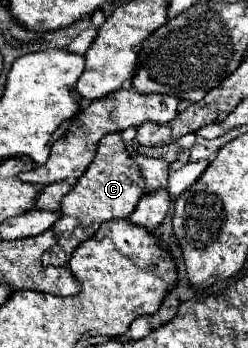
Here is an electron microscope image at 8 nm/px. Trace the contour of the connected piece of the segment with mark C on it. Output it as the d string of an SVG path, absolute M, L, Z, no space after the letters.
M107 134L99 142L99 152L91 162L91 168L79 178L73 190L63 198L63 204L61 204L63 216L53 226L57 234L57 246L53 246L43 254L43 266L49 266L49 264L65 266L73 250L81 242L89 240L103 222L111 218L127 218L135 210L143 194L145 194L143 176L139 172L139 166L129 156L121 134Z

